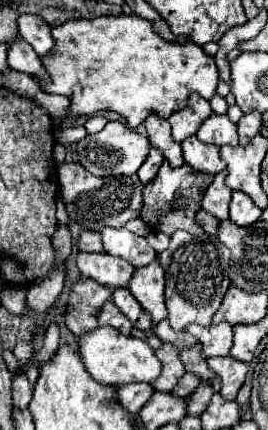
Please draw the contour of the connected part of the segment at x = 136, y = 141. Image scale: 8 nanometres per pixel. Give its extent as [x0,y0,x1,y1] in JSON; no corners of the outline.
[75,121,149,177]

